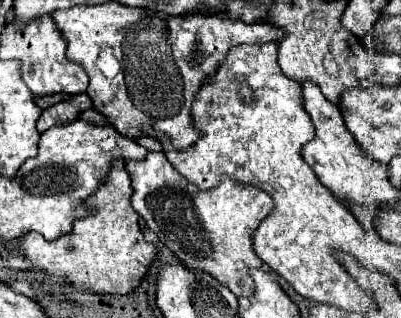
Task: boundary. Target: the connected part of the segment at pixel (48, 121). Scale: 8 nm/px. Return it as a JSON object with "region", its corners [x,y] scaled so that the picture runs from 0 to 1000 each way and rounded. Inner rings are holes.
{"region":[[[217,292],[185,299],[170,314],[152,318],[137,333],[107,346],[107,358],[92,377],[92,409],[112,415],[112,409],[147,396],[147,390],[177,390],[197,371],[202,352],[219,343],[232,343],[232,324]]]}

